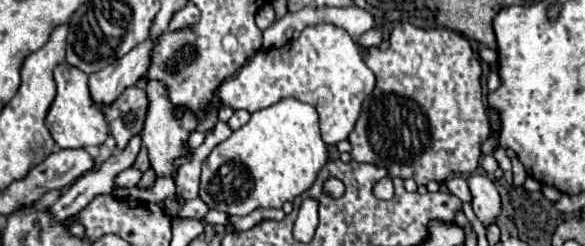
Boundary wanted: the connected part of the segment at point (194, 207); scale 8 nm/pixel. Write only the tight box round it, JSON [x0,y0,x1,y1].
[176,197,208,221]

